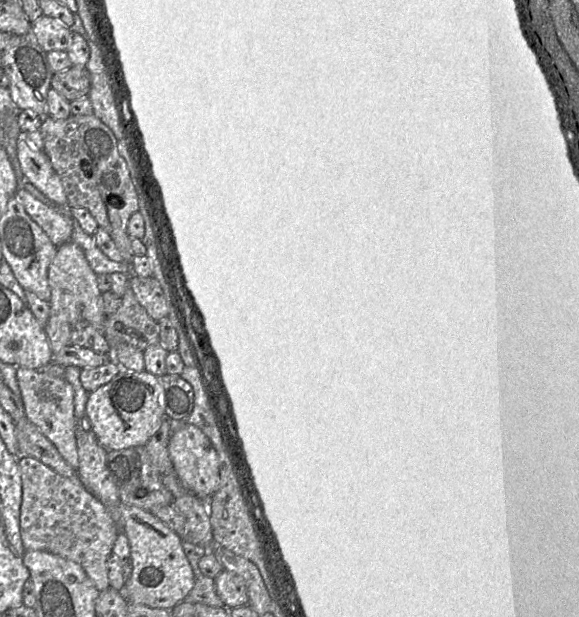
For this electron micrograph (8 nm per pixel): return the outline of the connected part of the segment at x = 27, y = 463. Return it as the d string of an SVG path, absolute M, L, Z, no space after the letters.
M33 457L17 458L22 482L20 535L25 551L45 551L74 561L82 566L99 591L111 587L106 562L120 531L107 509L84 487L77 473L65 477Z

